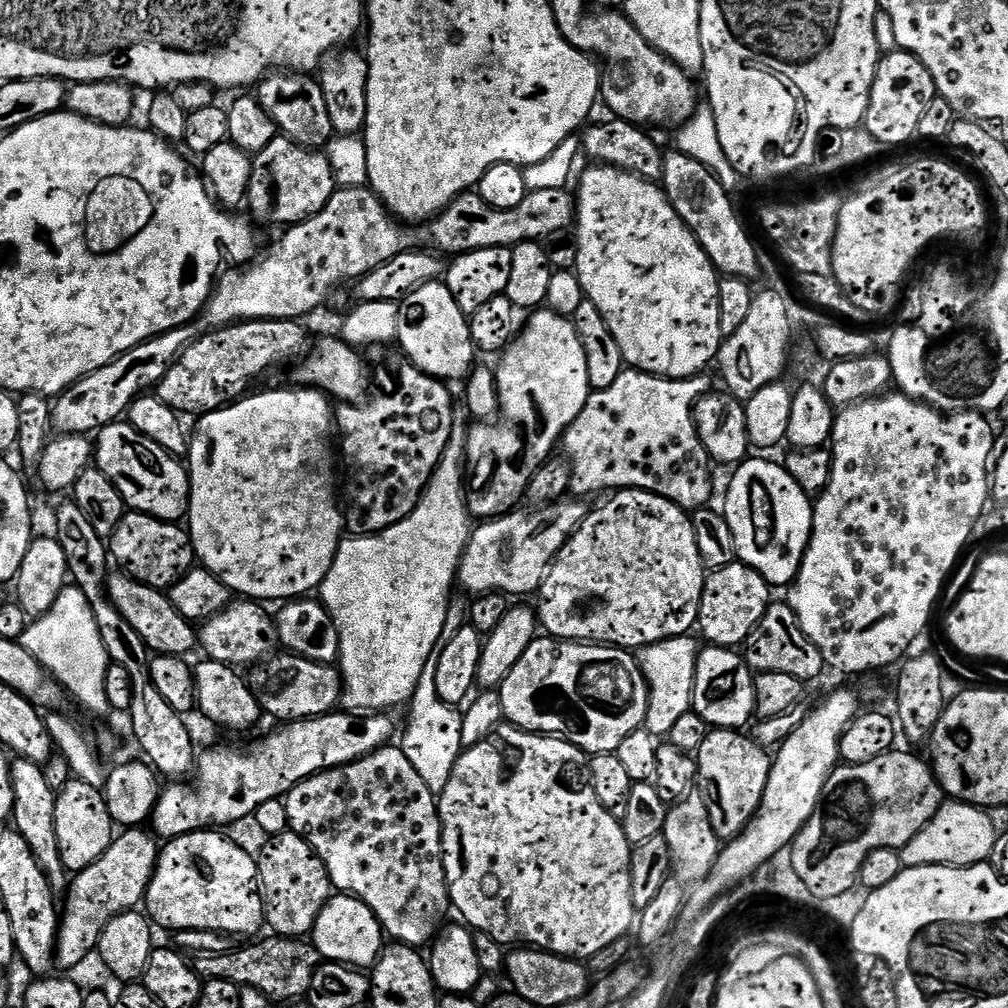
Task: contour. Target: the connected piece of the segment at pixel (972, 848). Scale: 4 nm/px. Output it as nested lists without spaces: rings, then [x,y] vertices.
[[[959,802],[941,803],[939,810],[937,810],[934,814],[934,818],[930,818],[930,822],[926,825],[926,827],[924,827],[923,830],[921,830],[919,834],[917,834],[917,836],[915,836],[915,838],[913,838],[906,847],[899,849],[899,854],[903,867],[917,868],[918,866],[934,866],[935,864],[937,864],[938,866],[946,866],[947,864],[949,864],[951,868],[968,868],[972,864],[983,864],[985,862],[991,861],[992,851],[994,850],[994,846],[996,845],[998,827],[996,828],[995,822],[992,821],[991,818],[988,816],[991,815],[989,815],[989,813],[985,811],[985,809],[976,808],[972,804],[962,804]]]

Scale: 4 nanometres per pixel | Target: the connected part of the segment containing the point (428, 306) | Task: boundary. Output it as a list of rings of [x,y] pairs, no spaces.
[[[439,279],[431,280],[427,284],[418,285],[402,300],[399,331],[408,335],[407,359],[412,361],[416,368],[426,374],[437,376],[442,381],[463,381],[471,373],[478,360],[478,349],[472,340],[472,325],[469,317],[460,309],[458,302],[454,302],[454,294],[450,294],[447,283]]]

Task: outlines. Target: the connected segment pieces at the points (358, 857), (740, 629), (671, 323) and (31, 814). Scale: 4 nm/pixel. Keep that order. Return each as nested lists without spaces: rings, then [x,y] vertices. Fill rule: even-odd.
[[[400,746],[382,747],[360,760],[306,778],[288,791],[284,805],[290,831],[301,836],[322,858],[333,889],[366,902],[393,941],[421,946],[441,931],[448,920],[450,901],[438,796],[422,782]]]
[[[734,563],[725,568],[718,568],[707,573],[702,590],[702,602],[700,603],[700,619],[698,621],[698,632],[705,636],[709,645],[718,648],[735,649],[743,645],[745,638],[762,622],[769,604],[773,603],[773,585],[767,584],[760,572],[748,567],[747,564]]]
[[[588,166],[584,173],[581,171],[580,189],[575,189],[576,219],[574,221],[574,235],[578,246],[575,274],[587,300],[594,302],[598,310],[602,310],[602,318],[606,318],[606,326],[610,326],[610,334],[618,341],[618,350],[622,350],[625,365],[636,368],[639,372],[649,372],[655,376],[669,376],[672,380],[687,380],[689,376],[699,376],[705,371],[708,363],[715,361],[720,354],[722,337],[720,334],[720,311],[718,310],[718,290],[721,277],[712,265],[711,258],[706,254],[698,238],[688,228],[678,210],[669,202],[668,195],[664,193],[659,183],[644,180],[625,168],[611,166]]]
[[[16,758],[11,761],[10,767],[12,770],[12,793],[14,794],[11,823],[14,825],[15,831],[20,832],[22,838],[26,838],[26,846],[30,846],[30,850],[34,850],[34,858],[38,858],[38,866],[46,874],[53,893],[67,893],[70,873],[58,854],[58,830],[54,830],[56,793],[52,792],[49,783],[46,782],[41,765]]]

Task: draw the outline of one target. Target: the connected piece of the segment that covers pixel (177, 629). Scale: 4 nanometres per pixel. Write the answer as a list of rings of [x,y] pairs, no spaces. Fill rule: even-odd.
[[[127,574],[119,575],[109,575],[106,594],[110,602],[114,602],[122,618],[126,618],[126,622],[130,622],[134,630],[138,630],[138,638],[142,638],[144,645],[153,653],[162,656],[187,657],[189,655],[187,652],[192,647],[195,649],[198,644],[198,632],[193,621],[182,618],[182,614],[174,610],[171,600],[161,589],[146,586]]]

